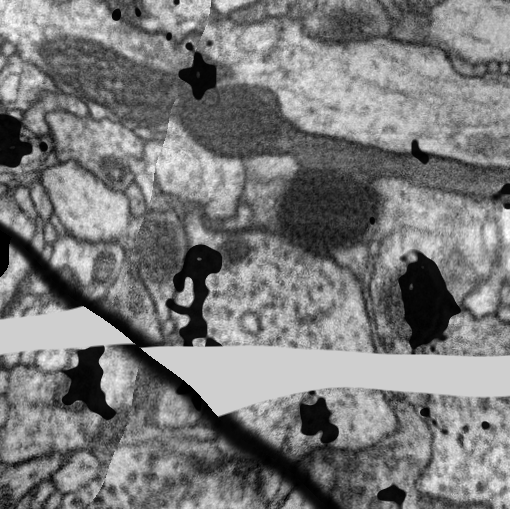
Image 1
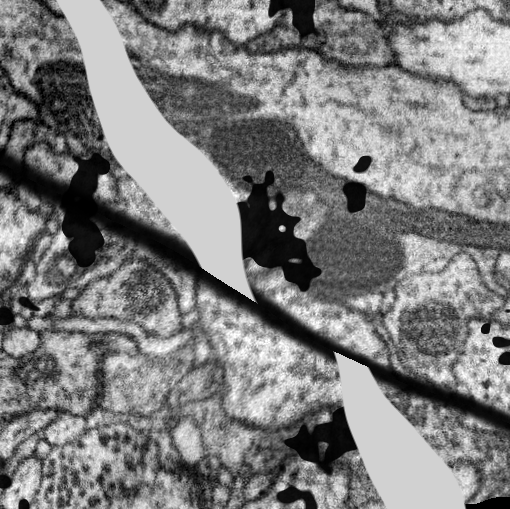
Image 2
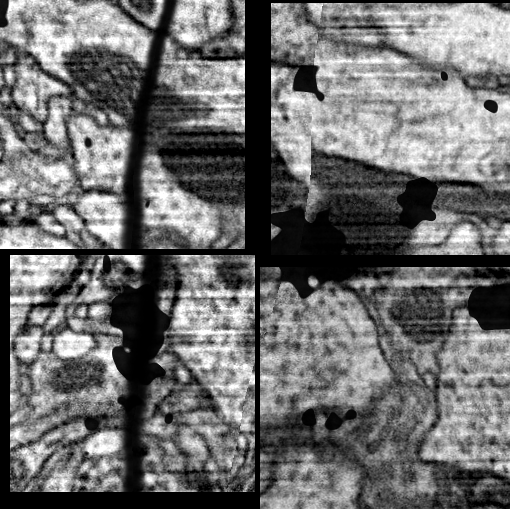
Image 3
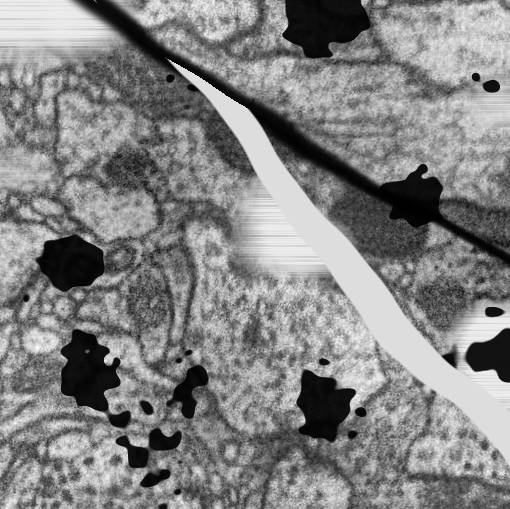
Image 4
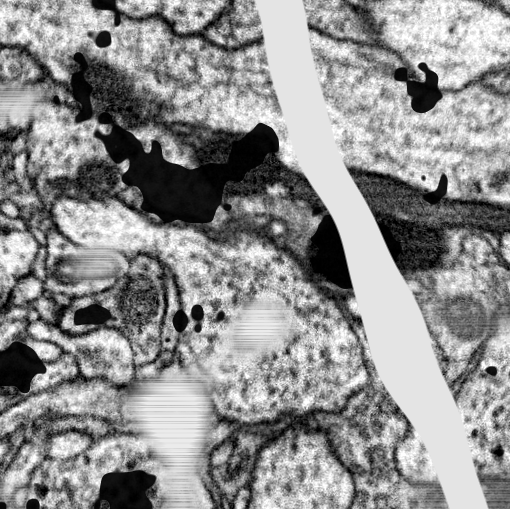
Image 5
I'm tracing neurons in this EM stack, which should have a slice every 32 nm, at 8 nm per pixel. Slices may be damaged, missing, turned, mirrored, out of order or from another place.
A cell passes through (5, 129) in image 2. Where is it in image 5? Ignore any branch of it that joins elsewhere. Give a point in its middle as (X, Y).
(16, 67)

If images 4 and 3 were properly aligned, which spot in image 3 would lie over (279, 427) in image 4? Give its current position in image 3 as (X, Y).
(284, 408)

